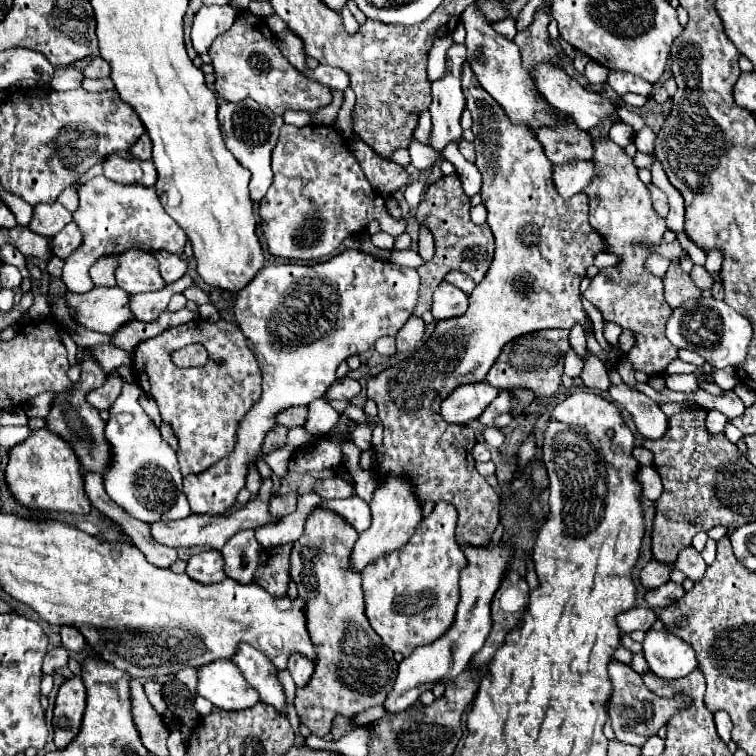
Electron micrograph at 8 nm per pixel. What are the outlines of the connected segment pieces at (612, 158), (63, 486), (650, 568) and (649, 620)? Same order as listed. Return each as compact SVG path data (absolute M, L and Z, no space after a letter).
M604 137L596 139L592 161L596 175L592 183L582 189L582 193L588 195L590 223L608 241L608 251L618 253L622 261L614 267L602 269L602 273L592 279L590 287L582 295L602 311L606 321L614 321L620 327L634 331L636 345L626 355L626 359L632 361L634 369L640 369L646 375L662 375L666 365L678 357L678 349L674 349L664 335L664 323L668 321L672 309L664 299L662 279L650 275L644 269L644 261L652 253L650 245L662 241L666 233L666 221L656 215L648 189L638 179L636 165L622 147Z
M46 427L36 429L30 437L10 449L10 461L6 467L6 481L12 495L32 509L56 509L76 515L88 515L92 505L84 491L84 473L76 453L68 441L58 439Z
M650 561L644 565L644 569L640 571L640 583L648 589L654 589L654 587L660 587L662 583L666 583L670 577L670 571L672 571L672 565L666 565L666 563L656 563L656 561Z
M634 607L634 609L628 609L624 613L620 613L616 617L618 621L618 627L622 633L632 633L636 629L642 629L642 631L648 631L652 627L652 623L656 621L656 613L652 609L642 609L642 607Z

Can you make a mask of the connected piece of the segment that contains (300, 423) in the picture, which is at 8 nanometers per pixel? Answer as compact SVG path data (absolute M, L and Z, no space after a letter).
M290 407L288 411L282 411L276 421L288 429L292 427L304 427L306 425L306 417L308 417L308 407Z

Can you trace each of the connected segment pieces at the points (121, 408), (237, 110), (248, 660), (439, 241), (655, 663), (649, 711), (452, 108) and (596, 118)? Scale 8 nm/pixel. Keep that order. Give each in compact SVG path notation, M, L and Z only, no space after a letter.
M122 389L116 403L110 407L110 419L104 437L110 443L110 465L104 471L106 493L114 503L124 507L132 517L154 523L184 519L190 515L188 501L180 491L182 473L178 469L176 451L162 439L158 425L144 413L138 403L140 389Z
M244 99L244 101L238 101L238 103L224 101L218 107L218 121L220 121L222 137L224 137L224 143L226 143L228 151L252 173L252 181L250 181L250 195L252 195L252 199L254 201L262 199L266 195L268 187L272 185L270 153L272 153L274 141L278 139L278 131L282 127L282 117L274 115L268 107L264 107L264 105L260 105L260 103L252 101L252 99Z
M240 643L230 661L240 669L250 687L258 691L260 703L272 705L280 715L286 715L286 695L276 677L276 667L266 655L262 655L248 643Z
M458 175L442 177L426 189L424 199L416 211L416 219L420 225L426 225L430 229L430 233L434 235L434 245L436 245L436 253L434 253L432 261L418 267L420 293L418 293L418 305L414 307L412 315L422 317L424 311L430 311L432 293L448 271L458 269L458 271L466 273L468 277L472 277L474 283L480 283L484 279L484 275L490 267L490 261L492 261L492 253L494 253L494 237L492 237L492 231L488 225L472 223L470 197L464 193Z
M648 631L642 647L650 671L664 681L686 677L698 667L696 655L688 643L668 631Z
M612 661L608 665L608 675L610 675L610 681L612 681L612 697L610 697L612 729L614 729L616 739L622 741L622 743L642 747L648 737L656 735L658 729L668 723L668 719L672 717L672 713L676 713L676 709L688 707L688 703L692 703L684 695L680 695L676 699L660 699L658 695L654 695L652 691L648 691L644 687L642 677L636 671L632 671L630 665L624 665L620 661Z
M452 45L446 53L446 71L440 81L432 83L432 133L430 147L442 151L448 143L462 137L460 115L464 111L464 93L460 85L460 71L466 61L466 47Z
M536 63L532 67L532 77L536 81L536 87L544 95L544 99L548 99L548 103L552 103L562 113L572 113L574 115L576 127L580 131L588 131L588 129L600 125L602 119L610 119L612 115L616 115L616 107L612 103L608 103L598 93L584 91L584 87L574 77L568 77L566 71L560 65L554 65L554 63Z

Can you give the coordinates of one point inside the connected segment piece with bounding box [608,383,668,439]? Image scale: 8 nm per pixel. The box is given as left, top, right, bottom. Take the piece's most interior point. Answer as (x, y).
(649, 420)

